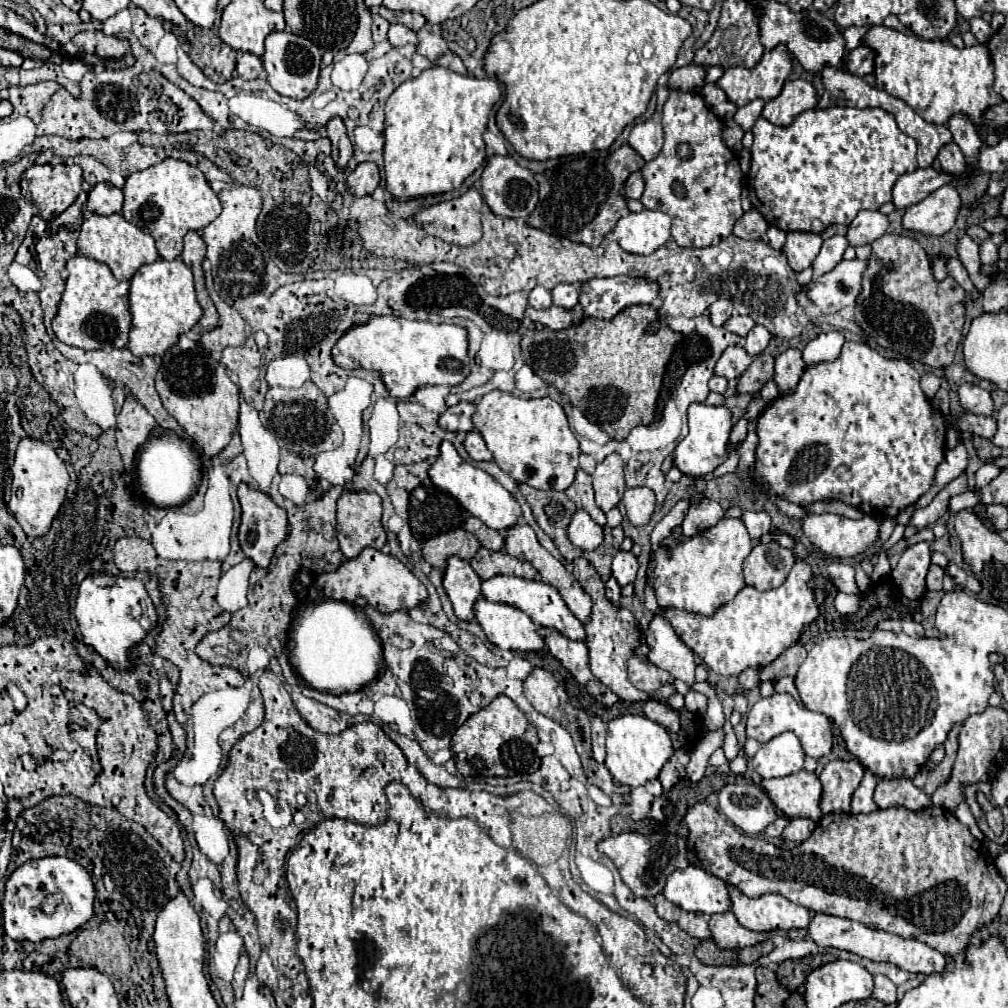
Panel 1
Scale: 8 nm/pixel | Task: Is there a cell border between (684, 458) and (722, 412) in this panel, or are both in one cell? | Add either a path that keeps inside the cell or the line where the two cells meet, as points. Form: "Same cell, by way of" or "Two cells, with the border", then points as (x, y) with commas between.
Same cell, by way of (691, 456), (702, 438)

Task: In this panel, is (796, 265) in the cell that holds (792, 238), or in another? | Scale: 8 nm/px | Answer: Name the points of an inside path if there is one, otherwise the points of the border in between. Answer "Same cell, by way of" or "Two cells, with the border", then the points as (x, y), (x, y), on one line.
Same cell, by way of (797, 251)

